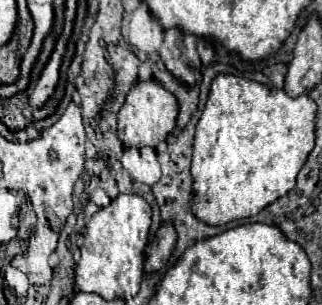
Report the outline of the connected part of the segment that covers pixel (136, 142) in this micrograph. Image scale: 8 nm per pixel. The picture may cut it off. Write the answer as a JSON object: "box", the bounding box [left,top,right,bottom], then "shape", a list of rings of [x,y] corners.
{"box":[117,80,177,148],"shape":[[[157,80],[137,82],[135,88],[127,94],[123,108],[119,110],[117,136],[125,148],[157,148],[173,132],[177,120],[177,100],[167,92]]]}

